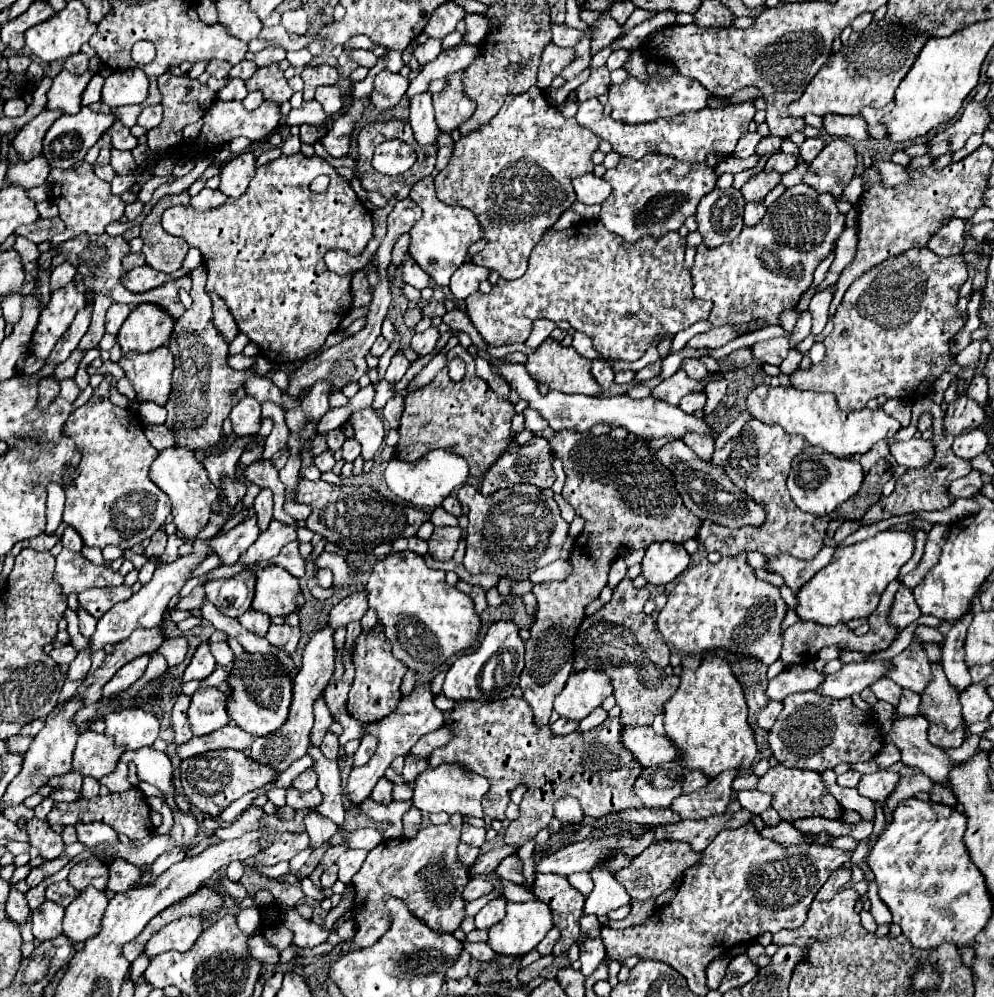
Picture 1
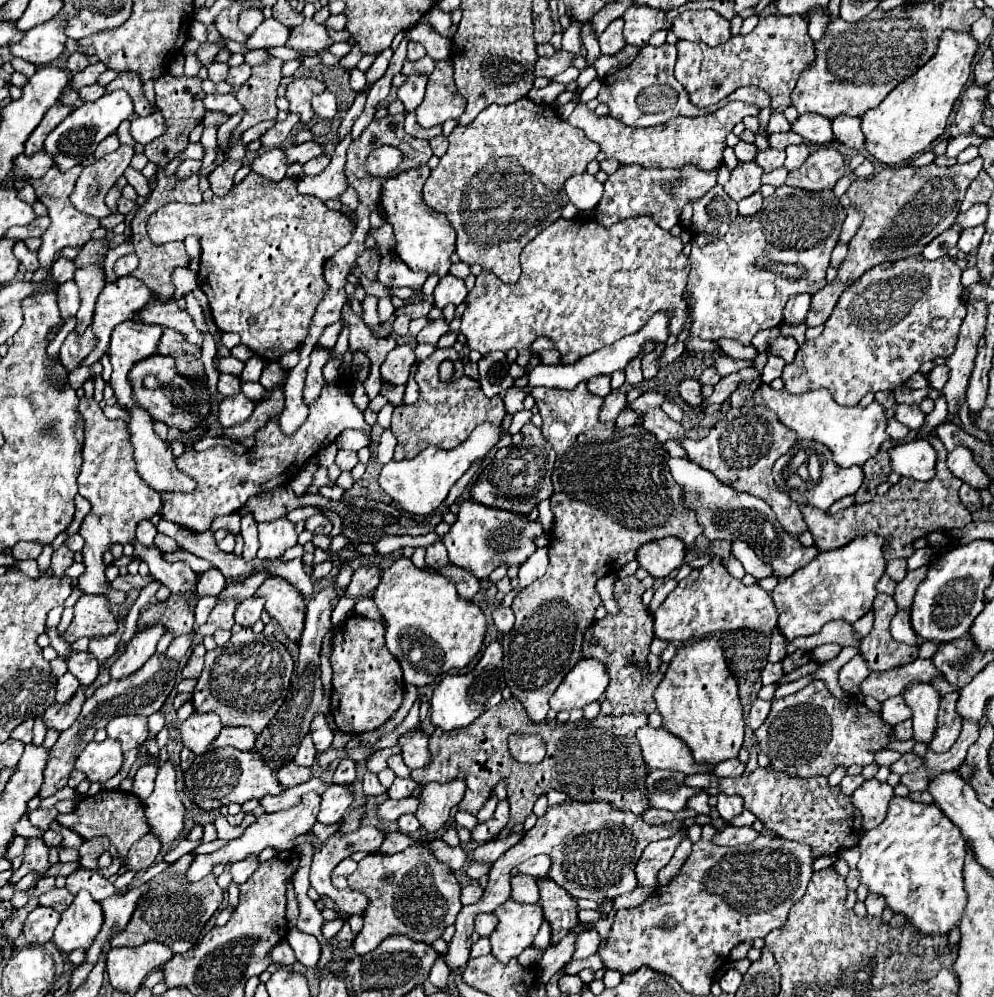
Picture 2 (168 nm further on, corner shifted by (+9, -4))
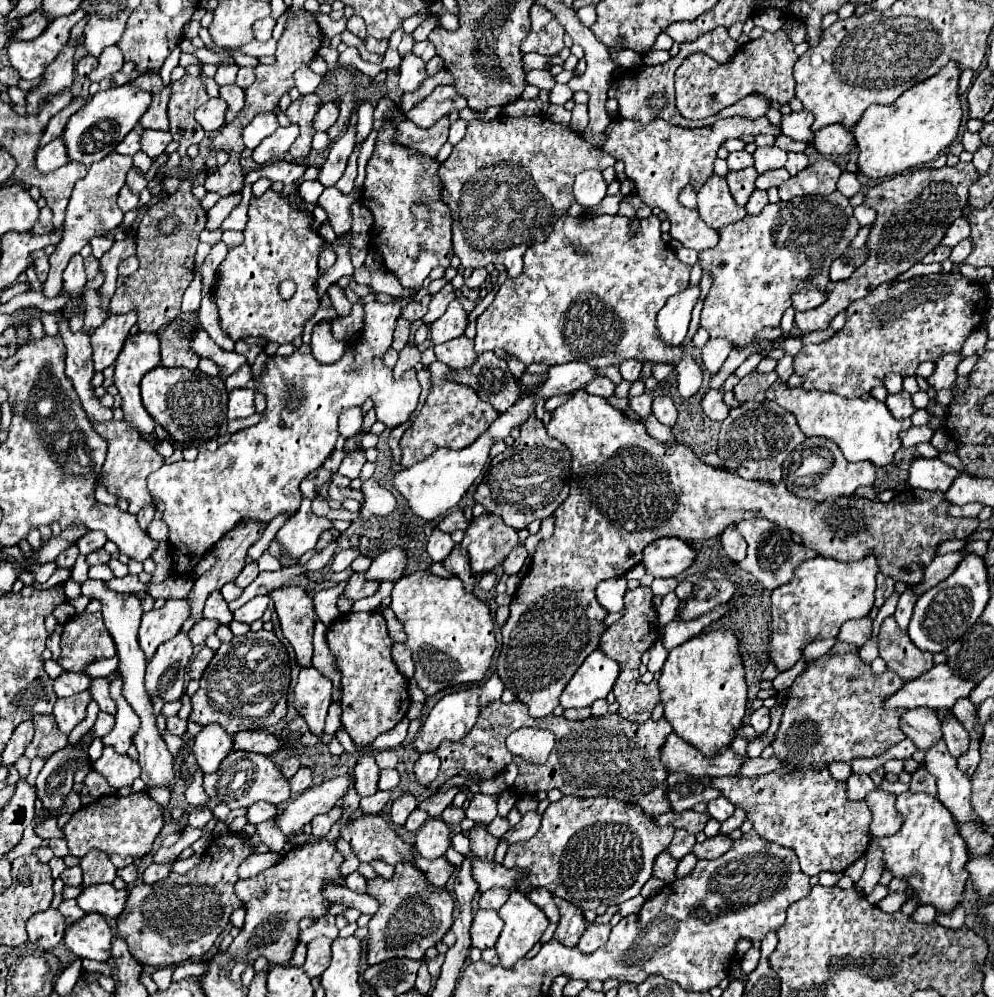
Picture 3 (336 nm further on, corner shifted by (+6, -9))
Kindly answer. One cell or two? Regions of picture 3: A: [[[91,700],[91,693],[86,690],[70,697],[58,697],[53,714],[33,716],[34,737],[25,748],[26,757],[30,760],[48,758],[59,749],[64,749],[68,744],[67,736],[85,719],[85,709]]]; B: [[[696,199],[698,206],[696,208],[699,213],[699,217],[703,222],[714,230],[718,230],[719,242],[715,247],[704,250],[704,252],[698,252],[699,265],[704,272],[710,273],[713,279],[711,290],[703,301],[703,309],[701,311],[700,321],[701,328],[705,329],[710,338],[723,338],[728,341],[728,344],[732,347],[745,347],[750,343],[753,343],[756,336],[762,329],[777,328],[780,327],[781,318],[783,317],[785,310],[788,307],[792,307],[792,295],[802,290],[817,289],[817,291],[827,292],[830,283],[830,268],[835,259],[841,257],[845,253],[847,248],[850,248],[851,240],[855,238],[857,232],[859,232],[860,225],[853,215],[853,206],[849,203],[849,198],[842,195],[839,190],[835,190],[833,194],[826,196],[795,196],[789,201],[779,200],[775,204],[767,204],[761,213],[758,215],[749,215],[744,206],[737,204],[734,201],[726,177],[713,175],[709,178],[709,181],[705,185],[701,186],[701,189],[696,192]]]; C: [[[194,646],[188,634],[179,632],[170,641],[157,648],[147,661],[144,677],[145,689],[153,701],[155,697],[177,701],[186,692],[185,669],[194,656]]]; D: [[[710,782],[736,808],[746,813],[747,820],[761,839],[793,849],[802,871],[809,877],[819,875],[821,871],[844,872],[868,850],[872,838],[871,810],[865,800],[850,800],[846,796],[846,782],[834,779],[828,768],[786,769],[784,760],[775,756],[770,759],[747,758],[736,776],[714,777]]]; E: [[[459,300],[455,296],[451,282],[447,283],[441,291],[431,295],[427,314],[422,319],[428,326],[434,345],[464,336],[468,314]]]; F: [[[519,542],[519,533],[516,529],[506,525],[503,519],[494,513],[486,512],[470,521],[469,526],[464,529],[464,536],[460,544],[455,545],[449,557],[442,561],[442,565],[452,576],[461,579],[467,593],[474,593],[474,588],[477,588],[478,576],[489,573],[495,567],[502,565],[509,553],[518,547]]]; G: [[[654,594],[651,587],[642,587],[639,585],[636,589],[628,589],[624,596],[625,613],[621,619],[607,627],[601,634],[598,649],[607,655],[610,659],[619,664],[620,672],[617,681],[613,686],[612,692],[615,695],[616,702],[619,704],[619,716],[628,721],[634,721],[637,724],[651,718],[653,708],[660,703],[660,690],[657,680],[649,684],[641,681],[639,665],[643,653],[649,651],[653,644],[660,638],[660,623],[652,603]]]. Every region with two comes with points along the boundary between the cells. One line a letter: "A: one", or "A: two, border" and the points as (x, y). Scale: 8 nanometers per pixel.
A: two, border (52, 714), (56, 725), (67, 735)
B: two, border (747, 214), (736, 222), (724, 224), (717, 229)
C: one
D: two, border (783, 768), (776, 768), (755, 776), (736, 776)
E: two, border (455, 297), (447, 305), (444, 312), (427, 325)
F: two, border (459, 546), (466, 551), (470, 569), (477, 576)
G: one

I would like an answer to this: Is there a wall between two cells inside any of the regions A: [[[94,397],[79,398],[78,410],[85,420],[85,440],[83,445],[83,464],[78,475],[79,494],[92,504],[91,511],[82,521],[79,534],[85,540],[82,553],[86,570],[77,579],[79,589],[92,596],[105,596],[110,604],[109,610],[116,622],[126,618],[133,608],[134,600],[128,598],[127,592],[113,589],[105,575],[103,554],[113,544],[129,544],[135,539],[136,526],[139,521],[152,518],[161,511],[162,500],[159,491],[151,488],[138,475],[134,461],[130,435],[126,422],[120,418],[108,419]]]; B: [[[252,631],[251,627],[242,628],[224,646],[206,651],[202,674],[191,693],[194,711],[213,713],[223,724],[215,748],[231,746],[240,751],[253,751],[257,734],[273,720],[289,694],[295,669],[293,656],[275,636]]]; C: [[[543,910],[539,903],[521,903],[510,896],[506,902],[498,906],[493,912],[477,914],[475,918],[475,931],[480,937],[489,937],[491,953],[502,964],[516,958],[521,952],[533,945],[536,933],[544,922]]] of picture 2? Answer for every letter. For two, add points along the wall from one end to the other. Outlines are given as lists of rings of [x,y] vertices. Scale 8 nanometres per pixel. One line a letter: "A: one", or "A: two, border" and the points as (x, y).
A: one
B: two, border (223, 727), (247, 726), (256, 735)
C: two, border (493, 912), (498, 921), (489, 937)

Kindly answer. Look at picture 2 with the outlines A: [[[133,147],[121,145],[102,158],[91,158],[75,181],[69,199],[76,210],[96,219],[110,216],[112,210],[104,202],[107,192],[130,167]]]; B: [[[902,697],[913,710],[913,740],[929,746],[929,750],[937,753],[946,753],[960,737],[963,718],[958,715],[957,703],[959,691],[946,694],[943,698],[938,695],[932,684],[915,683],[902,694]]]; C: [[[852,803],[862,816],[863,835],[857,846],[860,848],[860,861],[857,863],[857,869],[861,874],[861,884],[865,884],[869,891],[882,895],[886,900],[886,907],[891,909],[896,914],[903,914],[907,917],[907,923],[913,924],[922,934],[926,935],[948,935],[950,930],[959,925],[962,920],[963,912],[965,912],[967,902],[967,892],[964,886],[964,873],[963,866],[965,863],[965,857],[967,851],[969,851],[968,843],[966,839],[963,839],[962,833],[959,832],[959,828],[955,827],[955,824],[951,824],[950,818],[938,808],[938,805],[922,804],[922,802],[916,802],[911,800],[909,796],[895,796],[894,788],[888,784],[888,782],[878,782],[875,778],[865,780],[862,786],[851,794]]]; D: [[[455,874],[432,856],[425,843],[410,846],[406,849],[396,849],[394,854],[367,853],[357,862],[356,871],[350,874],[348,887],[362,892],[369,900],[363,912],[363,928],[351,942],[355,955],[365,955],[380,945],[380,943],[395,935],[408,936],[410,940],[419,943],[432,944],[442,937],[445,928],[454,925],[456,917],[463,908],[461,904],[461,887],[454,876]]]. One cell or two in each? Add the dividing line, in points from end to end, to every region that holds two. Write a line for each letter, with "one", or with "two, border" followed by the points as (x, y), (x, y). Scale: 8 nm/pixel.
A: one
B: two, border (941, 698), (936, 717), (936, 729), (929, 745)
C: two, border (894, 795), (887, 804), (886, 815), (883, 820), (876, 827), (863, 831)
D: one

